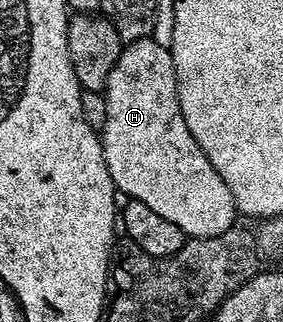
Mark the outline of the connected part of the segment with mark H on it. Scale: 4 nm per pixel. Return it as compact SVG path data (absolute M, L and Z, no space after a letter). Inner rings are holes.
M152 37L126 43L119 53L117 64L113 64L113 72L109 72L107 89L102 91L101 98L103 155L109 176L120 195L127 194L123 196L130 201L153 208L157 216L165 216L165 220L177 224L187 238L212 238L236 225L235 201L229 188L225 188L225 180L217 176L217 168L209 164L205 152L201 152L197 140L193 140L193 132L189 132L185 116L181 116L177 76L170 49L155 43Z

